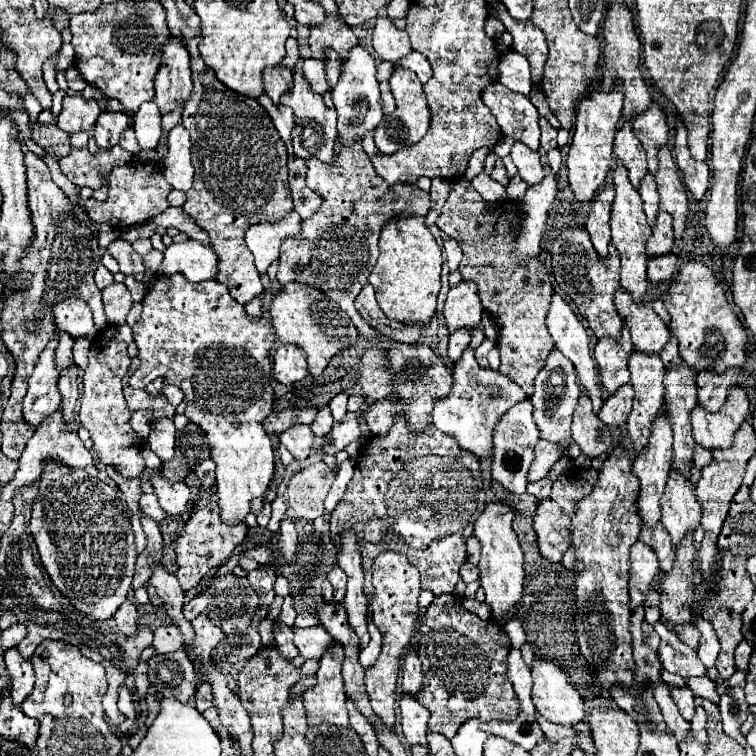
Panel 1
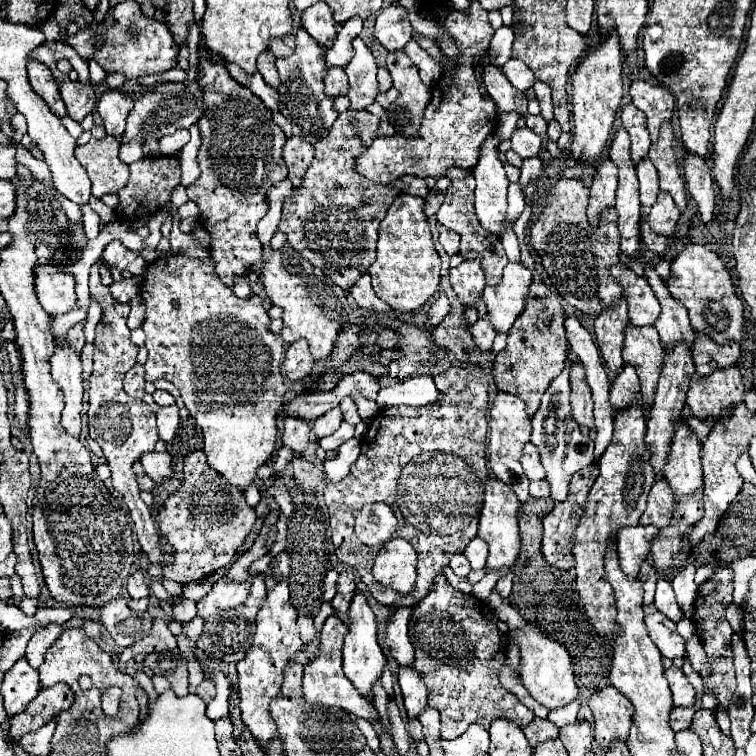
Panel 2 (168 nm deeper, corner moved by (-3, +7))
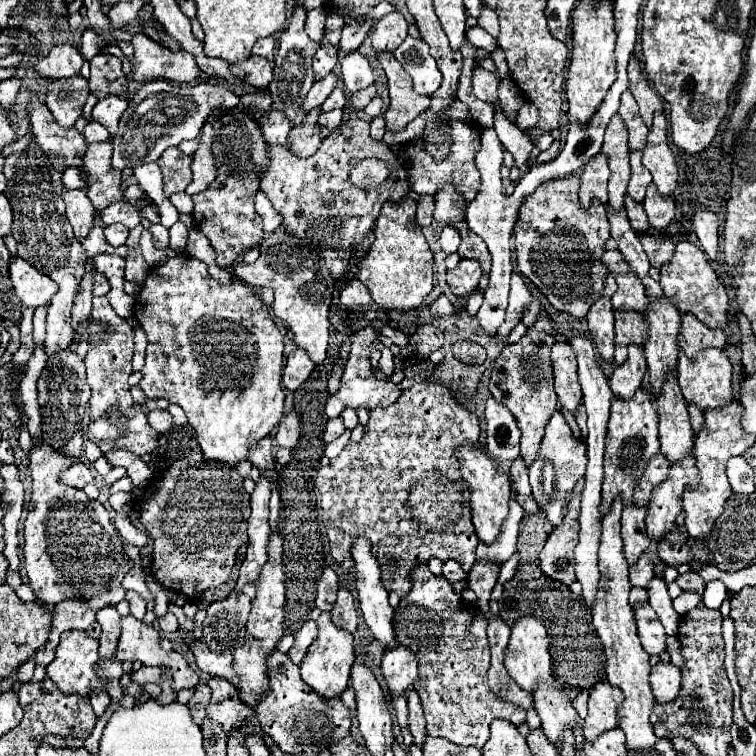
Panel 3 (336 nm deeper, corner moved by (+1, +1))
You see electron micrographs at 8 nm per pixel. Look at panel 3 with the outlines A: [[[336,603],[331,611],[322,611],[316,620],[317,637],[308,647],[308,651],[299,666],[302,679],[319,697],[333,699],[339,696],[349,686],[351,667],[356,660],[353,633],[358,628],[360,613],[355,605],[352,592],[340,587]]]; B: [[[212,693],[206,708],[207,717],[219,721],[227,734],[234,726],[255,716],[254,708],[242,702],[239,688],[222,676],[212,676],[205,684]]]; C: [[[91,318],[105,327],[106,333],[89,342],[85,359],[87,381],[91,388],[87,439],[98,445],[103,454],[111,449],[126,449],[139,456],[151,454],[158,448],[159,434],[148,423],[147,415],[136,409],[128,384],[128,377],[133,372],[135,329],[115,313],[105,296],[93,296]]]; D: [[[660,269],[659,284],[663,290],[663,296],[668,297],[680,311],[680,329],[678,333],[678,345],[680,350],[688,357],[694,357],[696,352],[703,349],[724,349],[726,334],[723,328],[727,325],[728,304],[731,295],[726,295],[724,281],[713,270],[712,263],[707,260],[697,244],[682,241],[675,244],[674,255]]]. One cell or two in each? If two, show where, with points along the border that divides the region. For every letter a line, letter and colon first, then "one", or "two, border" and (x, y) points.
A: two, border (331, 612), (332, 621), (352, 634)
B: one
C: one
D: two, border (680, 314), (682, 312), (691, 312), (706, 325), (722, 328)

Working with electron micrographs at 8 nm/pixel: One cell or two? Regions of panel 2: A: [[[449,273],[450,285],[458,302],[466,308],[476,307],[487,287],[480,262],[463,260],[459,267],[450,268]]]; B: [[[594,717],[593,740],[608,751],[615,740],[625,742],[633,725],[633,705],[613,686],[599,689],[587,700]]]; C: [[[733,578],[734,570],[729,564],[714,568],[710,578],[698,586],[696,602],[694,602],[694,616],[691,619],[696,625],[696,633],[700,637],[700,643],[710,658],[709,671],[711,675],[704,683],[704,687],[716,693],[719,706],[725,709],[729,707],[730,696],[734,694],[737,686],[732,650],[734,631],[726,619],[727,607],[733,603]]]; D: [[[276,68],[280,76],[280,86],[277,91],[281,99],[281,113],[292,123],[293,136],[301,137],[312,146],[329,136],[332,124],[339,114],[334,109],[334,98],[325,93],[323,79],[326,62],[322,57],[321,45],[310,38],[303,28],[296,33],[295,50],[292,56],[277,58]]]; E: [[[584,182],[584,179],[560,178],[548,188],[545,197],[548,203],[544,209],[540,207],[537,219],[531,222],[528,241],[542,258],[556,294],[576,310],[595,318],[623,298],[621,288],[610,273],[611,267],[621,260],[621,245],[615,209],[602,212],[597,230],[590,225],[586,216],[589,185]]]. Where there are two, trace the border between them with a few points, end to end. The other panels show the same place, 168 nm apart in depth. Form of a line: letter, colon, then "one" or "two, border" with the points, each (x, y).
A: one
B: one
C: one
D: one
E: one

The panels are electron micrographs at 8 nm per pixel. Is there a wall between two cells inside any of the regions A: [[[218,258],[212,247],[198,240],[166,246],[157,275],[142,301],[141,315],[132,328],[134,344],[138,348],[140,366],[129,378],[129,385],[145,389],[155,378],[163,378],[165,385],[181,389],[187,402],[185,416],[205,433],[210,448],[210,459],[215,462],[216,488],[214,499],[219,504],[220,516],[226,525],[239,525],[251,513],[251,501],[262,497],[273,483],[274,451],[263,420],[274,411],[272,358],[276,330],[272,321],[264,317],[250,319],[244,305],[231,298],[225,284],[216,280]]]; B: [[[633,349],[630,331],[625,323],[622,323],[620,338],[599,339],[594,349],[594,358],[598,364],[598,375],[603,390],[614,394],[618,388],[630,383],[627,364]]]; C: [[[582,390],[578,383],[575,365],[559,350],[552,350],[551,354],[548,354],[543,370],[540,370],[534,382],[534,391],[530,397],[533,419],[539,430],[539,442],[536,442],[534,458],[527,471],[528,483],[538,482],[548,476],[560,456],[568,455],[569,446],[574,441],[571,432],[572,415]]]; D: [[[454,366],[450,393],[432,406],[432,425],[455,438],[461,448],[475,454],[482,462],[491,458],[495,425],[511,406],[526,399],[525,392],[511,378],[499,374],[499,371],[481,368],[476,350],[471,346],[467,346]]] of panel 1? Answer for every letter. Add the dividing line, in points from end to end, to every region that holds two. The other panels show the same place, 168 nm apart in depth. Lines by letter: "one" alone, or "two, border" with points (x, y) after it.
A: two, border (157, 274), (180, 272), (193, 282), (209, 278), (215, 279)
B: one
C: two, border (539, 439), (554, 443), (559, 448), (560, 455)
D: one

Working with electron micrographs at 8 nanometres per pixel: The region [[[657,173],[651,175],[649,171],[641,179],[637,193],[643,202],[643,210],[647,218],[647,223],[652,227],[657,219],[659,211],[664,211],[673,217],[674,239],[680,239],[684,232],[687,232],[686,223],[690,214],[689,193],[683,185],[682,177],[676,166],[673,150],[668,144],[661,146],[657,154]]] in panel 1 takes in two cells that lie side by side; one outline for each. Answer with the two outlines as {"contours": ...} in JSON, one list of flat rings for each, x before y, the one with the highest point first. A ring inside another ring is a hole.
{"contours":[[[668,144,661,146,657,154,657,173,654,175,659,194,659,209,673,217,674,239,687,232,686,223,690,214,689,193,683,185,676,166,673,150]],[[649,171,641,179,639,187,637,187,637,193,643,202,643,210,647,218,647,223,652,227,657,219,659,209,659,194,657,193,657,183,655,183,654,175,651,175]]]}

